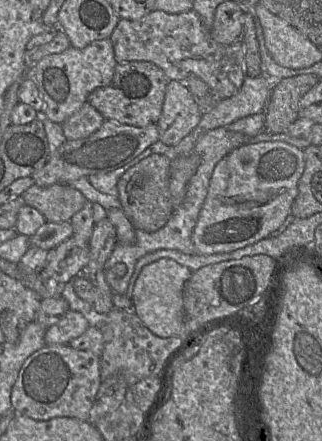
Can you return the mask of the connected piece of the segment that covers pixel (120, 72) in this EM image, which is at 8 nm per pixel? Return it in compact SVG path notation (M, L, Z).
M130 61L116 64L113 79L107 86L95 89L87 101L104 118L135 127L157 124L163 108L168 79L155 64L147 61Z

